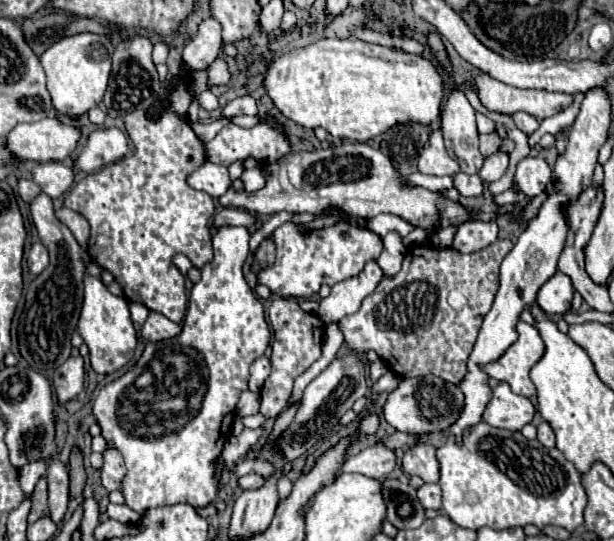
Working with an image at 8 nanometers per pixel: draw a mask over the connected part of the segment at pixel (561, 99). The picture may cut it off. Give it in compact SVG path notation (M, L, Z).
M484 73L476 79L476 87L480 101L490 111L508 115L516 111L526 111L536 119L546 119L550 115L560 113L574 101L574 95L568 93L548 93L538 89L516 89L510 85L502 85L500 81Z

